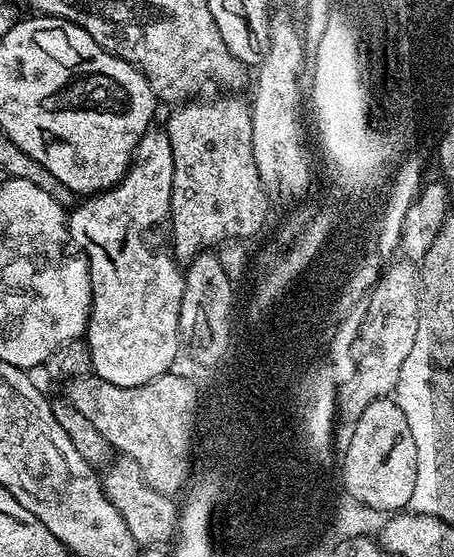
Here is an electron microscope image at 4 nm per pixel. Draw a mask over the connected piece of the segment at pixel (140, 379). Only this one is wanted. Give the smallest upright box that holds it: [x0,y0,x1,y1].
[69,127,184,387]

